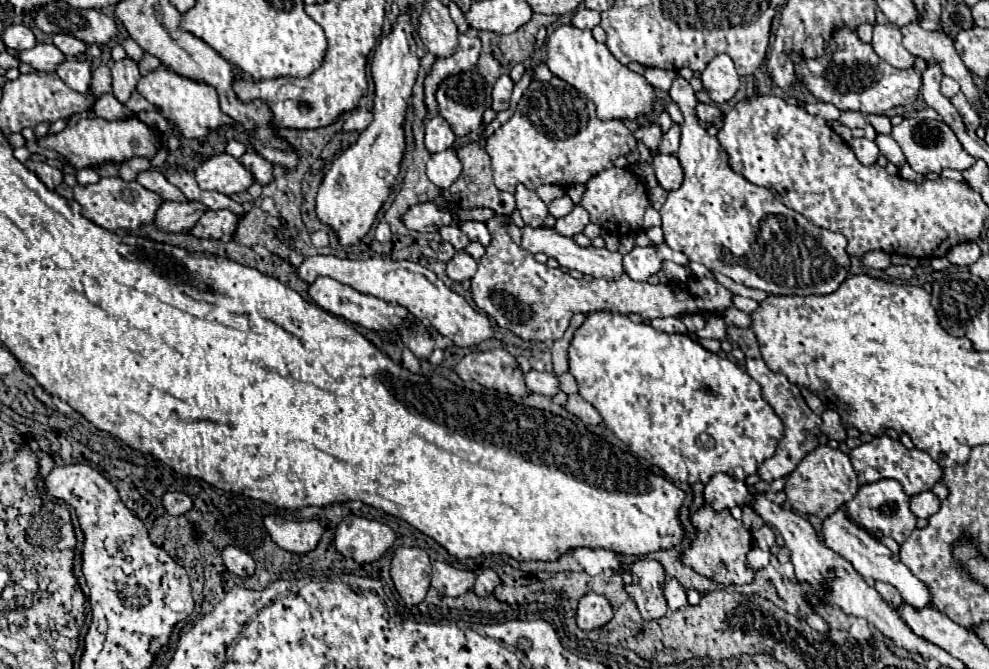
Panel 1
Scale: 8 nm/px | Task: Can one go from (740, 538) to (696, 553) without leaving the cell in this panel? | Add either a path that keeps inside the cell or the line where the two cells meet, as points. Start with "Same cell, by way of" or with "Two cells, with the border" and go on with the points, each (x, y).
Same cell, by way of (718, 544)

